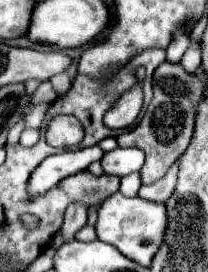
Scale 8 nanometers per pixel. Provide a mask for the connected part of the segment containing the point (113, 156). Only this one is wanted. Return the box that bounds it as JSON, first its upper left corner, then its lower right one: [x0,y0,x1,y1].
[101,148,145,178]

